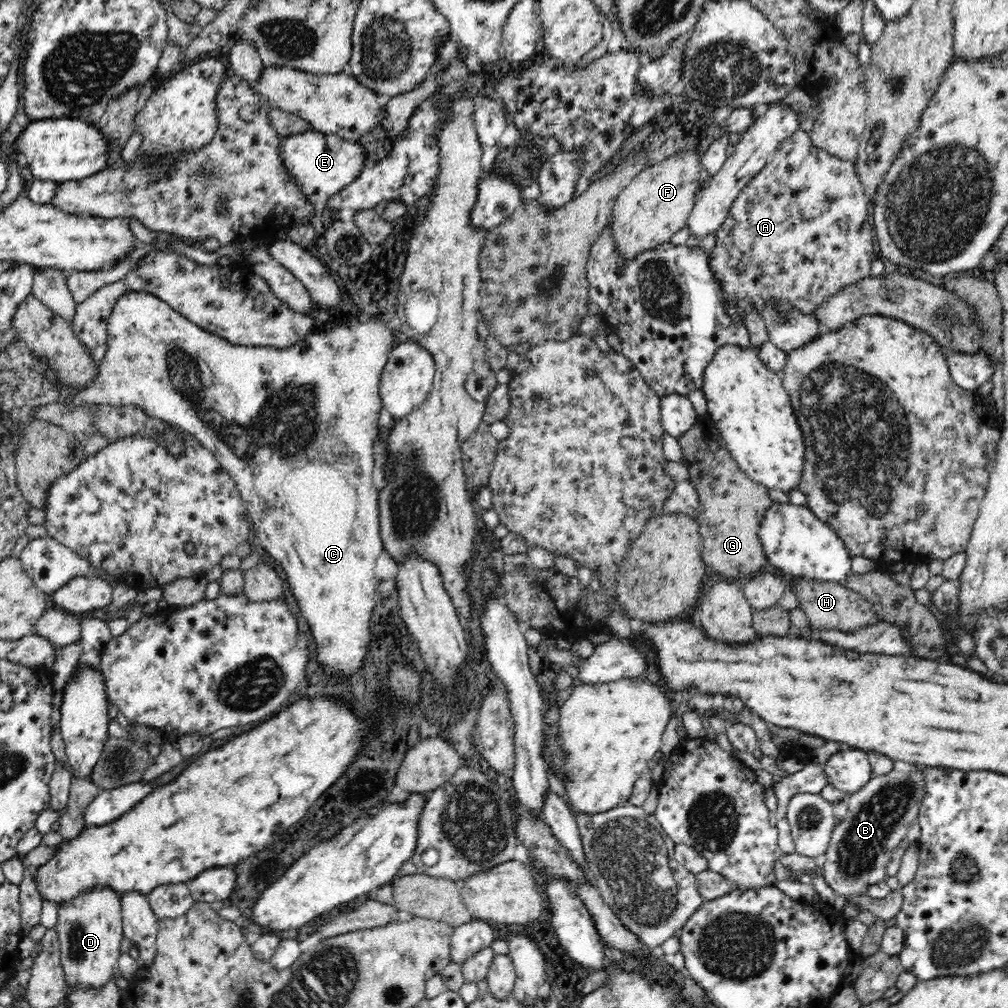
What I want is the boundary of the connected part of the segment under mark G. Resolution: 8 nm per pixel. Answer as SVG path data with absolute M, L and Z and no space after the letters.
M708 413L698 416L696 422L692 424L690 430L686 430L682 436L676 437L681 449L680 461L690 474L688 479L697 491L701 512L696 518L698 532L702 538L701 559L704 564L712 568L715 572L734 576L742 581L769 568L769 560L766 558L764 548L758 531L760 523L764 520L766 512L774 506L775 501L769 496L769 490L758 485L746 473L740 470L736 461L732 458L731 452L723 443L719 430L715 422Z

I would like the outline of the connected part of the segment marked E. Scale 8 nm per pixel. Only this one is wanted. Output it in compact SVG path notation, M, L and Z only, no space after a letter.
M313 130L284 137L281 157L287 171L299 184L308 202L315 206L318 215L326 208L330 198L353 183L366 166L366 149L360 143Z

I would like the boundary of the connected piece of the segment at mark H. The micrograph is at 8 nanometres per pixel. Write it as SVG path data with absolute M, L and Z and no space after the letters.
M791 575L786 578L799 604L798 608L802 609L809 625L814 628L837 628L844 632L852 632L862 626L879 623L872 605L859 592L846 588L842 583L810 580Z

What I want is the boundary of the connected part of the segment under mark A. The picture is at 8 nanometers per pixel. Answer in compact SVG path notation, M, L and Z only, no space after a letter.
M796 132L790 140L786 140L782 147L778 147L772 158L749 183L746 188L736 197L729 215L724 224L717 230L716 244L711 250L710 268L718 281L722 281L722 287L729 300L734 300L735 307L729 308L730 314L743 314L744 310L751 304L755 304L758 311L770 298L788 299L794 308L801 310L804 314L811 314L814 308L828 296L836 294L840 288L848 284L856 283L858 280L871 277L870 264L879 257L874 250L874 232L872 224L868 220L868 199L864 192L862 181L856 176L857 169L854 161L840 160L828 155L826 151L814 146L811 137L806 132Z

